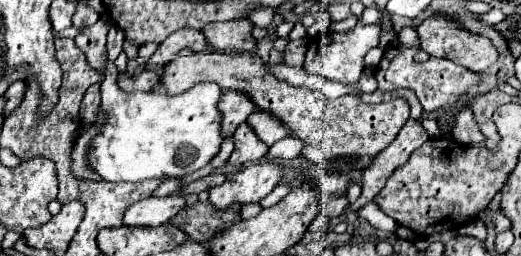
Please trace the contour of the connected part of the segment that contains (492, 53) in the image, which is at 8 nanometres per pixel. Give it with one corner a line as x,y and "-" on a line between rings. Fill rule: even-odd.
446,16
428,18
422,26
418,26
418,36
420,36
420,48
424,52
428,52
430,56
448,58
448,60
456,62
458,66
464,66
464,68
468,68
472,72
486,70
498,58
498,52
496,52
496,48
492,46
492,42
488,38
458,28
458,24
454,20
450,20
450,18
446,18

